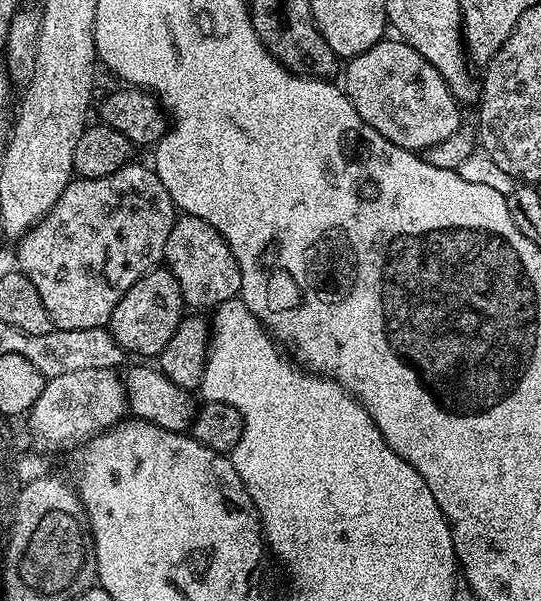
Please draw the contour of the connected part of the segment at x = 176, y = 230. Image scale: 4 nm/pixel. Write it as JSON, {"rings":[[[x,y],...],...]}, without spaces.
{"rings":[[[177,215],[174,226],[170,230],[170,238],[166,238],[166,250],[163,263],[169,272],[178,278],[178,286],[182,290],[185,305],[192,310],[208,308],[215,310],[218,305],[239,297],[242,286],[242,274],[226,238],[197,216]]]}

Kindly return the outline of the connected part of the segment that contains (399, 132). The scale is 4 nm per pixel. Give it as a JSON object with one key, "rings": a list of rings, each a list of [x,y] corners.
{"rings":[[[399,38],[379,40],[374,46],[370,46],[370,50],[351,57],[347,61],[343,76],[342,87],[348,93],[354,110],[358,110],[362,119],[370,126],[374,126],[374,130],[378,130],[378,134],[382,134],[382,138],[394,142],[394,146],[420,154],[424,149],[443,142],[445,138],[450,138],[450,134],[454,134],[454,130],[462,127],[461,105],[455,94],[446,86],[442,74],[438,74],[438,70],[434,66],[430,66],[430,62],[426,62],[426,58],[422,58],[422,54],[418,54],[418,50],[414,50]]]}

